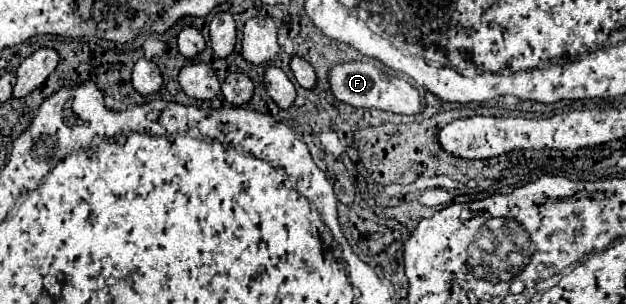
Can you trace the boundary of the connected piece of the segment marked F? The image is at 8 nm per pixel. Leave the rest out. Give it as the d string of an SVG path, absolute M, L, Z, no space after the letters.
M356 60L356 62L334 64L328 72L328 84L330 84L330 92L338 102L344 102L354 108L376 108L376 110L408 114L408 116L424 110L424 102L420 100L418 90L410 82L406 82L400 76L390 76L370 62Z

